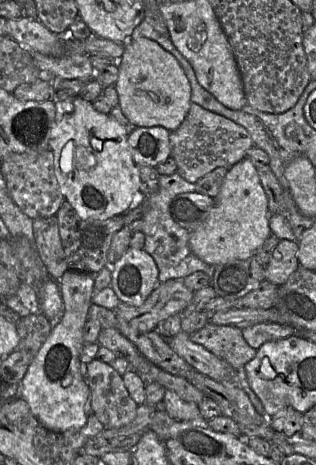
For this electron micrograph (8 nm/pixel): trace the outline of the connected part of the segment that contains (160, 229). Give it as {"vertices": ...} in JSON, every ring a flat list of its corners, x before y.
{"vertices":[[177,172,172,175,159,174,157,192,146,196,143,219,145,236,144,250,152,257,159,270,159,283,169,280,183,280,188,275,202,271,212,277,214,267,198,258,191,250,189,238,191,232,178,225,170,213,171,201,179,194,196,192,196,185,181,177]]}

